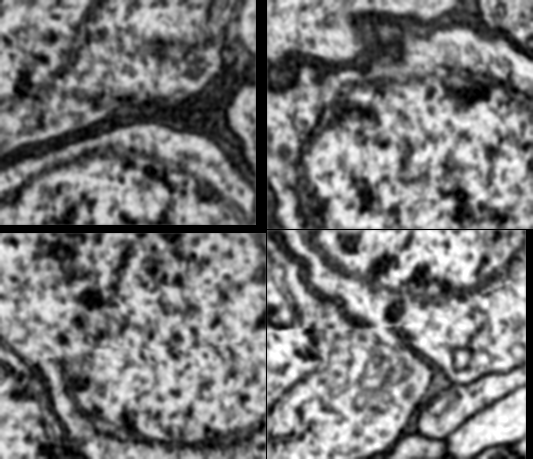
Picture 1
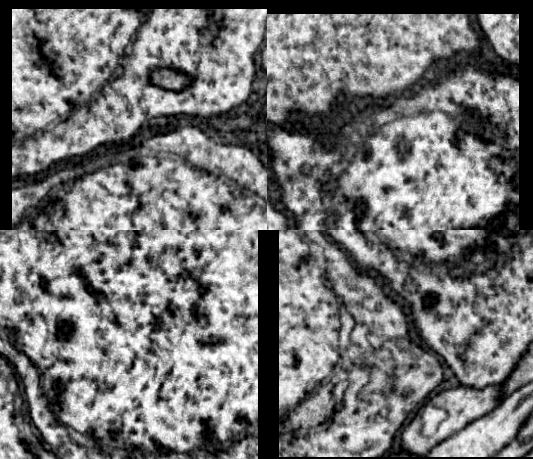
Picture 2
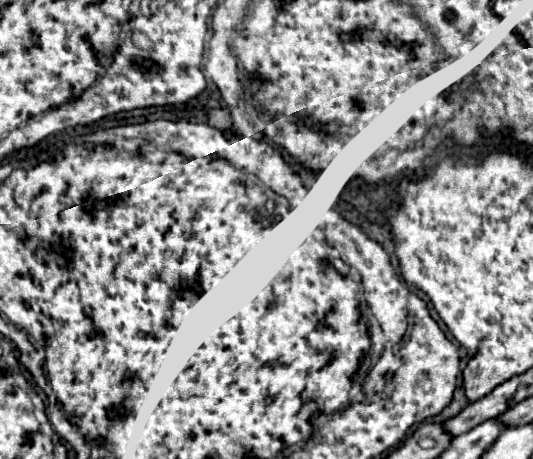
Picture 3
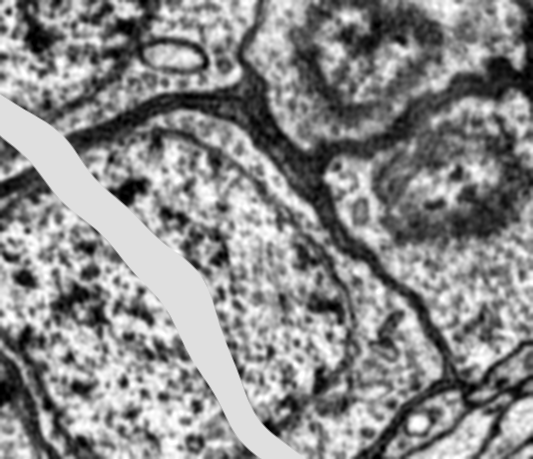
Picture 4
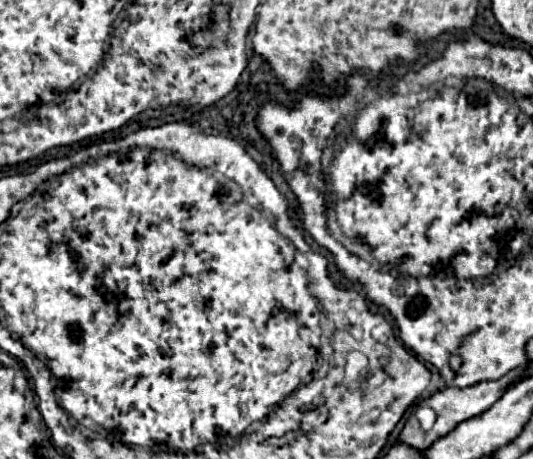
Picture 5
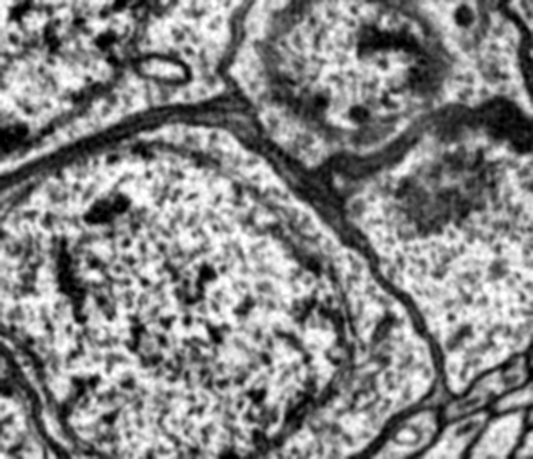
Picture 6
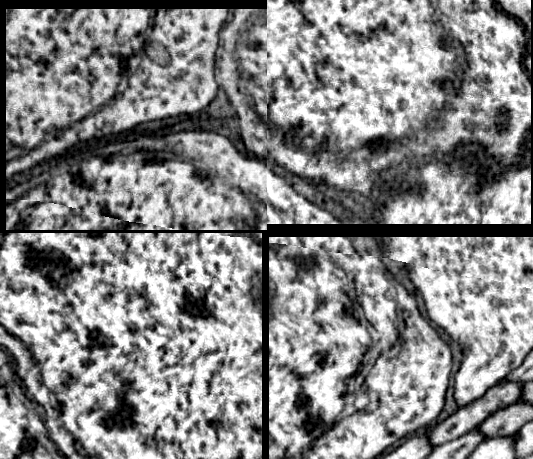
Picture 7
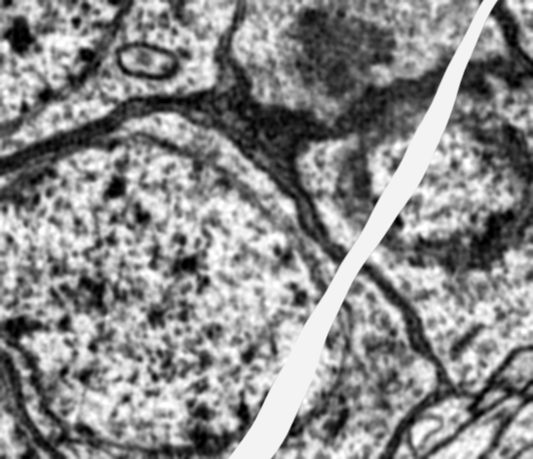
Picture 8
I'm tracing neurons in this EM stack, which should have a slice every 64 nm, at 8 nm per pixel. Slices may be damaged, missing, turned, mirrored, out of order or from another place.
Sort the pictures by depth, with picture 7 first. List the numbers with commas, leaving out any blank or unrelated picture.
7, 3, 6, 4, 8, 2, 5, 1

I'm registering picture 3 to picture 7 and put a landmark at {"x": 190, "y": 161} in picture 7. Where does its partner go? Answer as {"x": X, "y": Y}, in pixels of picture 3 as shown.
{"x": 178, "y": 152}

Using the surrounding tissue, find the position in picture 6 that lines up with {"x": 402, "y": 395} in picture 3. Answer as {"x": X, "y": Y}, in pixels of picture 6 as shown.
{"x": 382, "y": 391}

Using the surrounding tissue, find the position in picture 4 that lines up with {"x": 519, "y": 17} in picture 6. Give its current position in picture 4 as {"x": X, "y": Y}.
{"x": 531, "y": 5}

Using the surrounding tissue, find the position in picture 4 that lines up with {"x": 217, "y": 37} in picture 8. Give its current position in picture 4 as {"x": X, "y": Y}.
{"x": 245, "y": 33}

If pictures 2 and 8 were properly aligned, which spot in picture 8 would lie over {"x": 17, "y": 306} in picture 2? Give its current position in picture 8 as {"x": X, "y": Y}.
{"x": 18, "y": 302}

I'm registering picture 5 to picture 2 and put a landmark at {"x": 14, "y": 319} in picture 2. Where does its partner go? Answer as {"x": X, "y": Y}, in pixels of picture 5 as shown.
{"x": 23, "y": 320}

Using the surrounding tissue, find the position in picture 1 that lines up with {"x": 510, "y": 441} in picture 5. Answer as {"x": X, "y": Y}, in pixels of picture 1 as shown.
{"x": 514, "y": 437}

